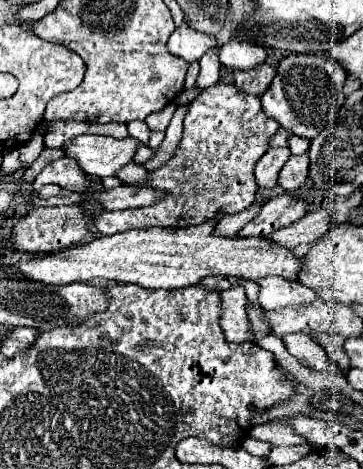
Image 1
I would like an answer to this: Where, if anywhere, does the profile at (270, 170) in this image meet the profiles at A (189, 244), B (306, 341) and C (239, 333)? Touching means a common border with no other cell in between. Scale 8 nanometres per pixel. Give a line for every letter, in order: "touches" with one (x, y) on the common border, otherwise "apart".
A: apart
B: apart
C: apart

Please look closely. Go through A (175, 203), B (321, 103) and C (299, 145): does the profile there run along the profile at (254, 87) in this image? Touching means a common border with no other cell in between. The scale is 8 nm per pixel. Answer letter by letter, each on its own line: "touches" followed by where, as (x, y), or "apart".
A: touches (245, 92)
B: touches (271, 81)
C: apart

